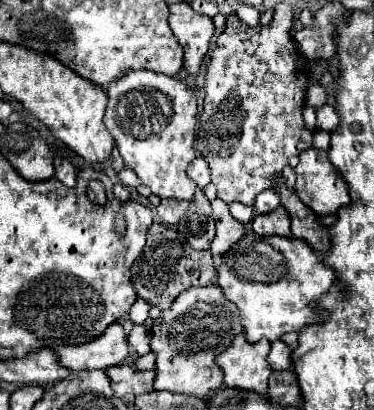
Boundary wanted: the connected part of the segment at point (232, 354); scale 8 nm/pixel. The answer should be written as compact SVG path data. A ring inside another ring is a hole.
M238 334L232 346L216 358L218 366L224 370L224 384L264 394L264 390L268 390L268 376L272 374L272 368L268 366L268 350L268 340L250 344L244 334Z

